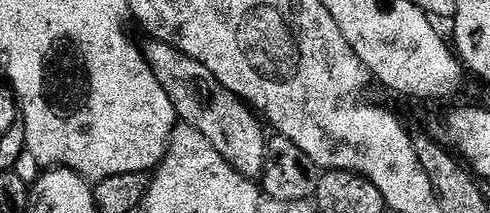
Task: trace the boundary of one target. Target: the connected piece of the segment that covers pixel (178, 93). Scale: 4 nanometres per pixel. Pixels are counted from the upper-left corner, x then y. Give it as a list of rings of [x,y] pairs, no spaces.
[[[146,39],[146,42],[141,42],[140,48],[144,59],[152,67],[152,75],[156,75],[156,83],[160,83],[168,99],[172,99],[179,122],[196,127],[196,131],[200,131],[200,135],[204,135],[204,139],[208,139],[208,143],[212,143],[212,147],[224,155],[237,173],[251,179],[261,178],[266,162],[268,133],[259,114],[235,93],[228,91],[228,87],[224,87],[220,79],[216,79],[216,75],[204,67],[204,63],[196,63],[196,59],[184,55],[184,51],[175,45]]]

